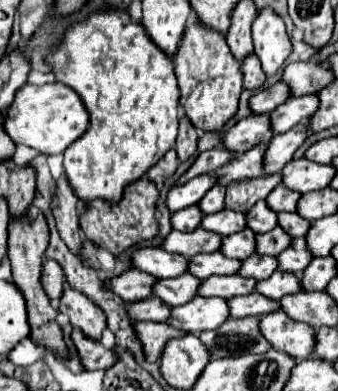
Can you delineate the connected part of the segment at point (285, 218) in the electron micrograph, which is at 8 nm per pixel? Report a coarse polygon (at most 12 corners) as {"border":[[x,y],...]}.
{"border":[[294,212],[278,214],[278,226],[292,238],[306,236],[310,222]]}

